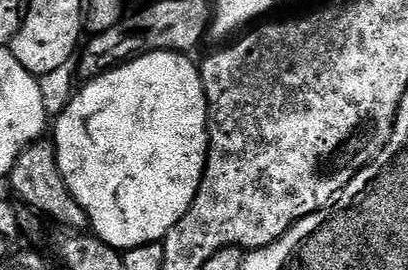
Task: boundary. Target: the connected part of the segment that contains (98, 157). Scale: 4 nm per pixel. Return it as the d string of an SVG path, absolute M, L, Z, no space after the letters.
M161 50L155 54L141 55L123 65L107 70L98 78L89 79L86 87L79 89L66 105L66 111L57 115L52 126L52 141L58 153L60 172L72 192L72 196L84 208L90 221L89 229L100 240L120 251L128 251L137 246L162 242L166 233L188 212L192 200L196 200L196 192L202 183L204 168L206 167L206 153L210 147L210 132L208 129L208 108L206 107L206 93L202 83L199 67L190 63L191 59L185 54L173 54L171 50Z

